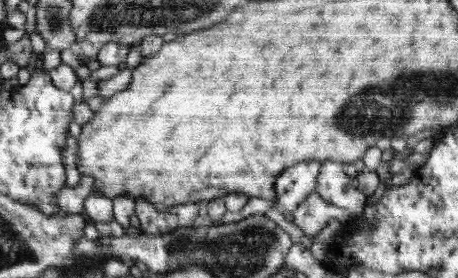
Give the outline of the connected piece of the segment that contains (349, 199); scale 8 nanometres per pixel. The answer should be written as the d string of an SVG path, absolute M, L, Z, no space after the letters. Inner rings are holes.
M322 162L315 191L325 202L344 208L352 217L364 212L367 196L351 185L351 178L343 170L342 163Z

